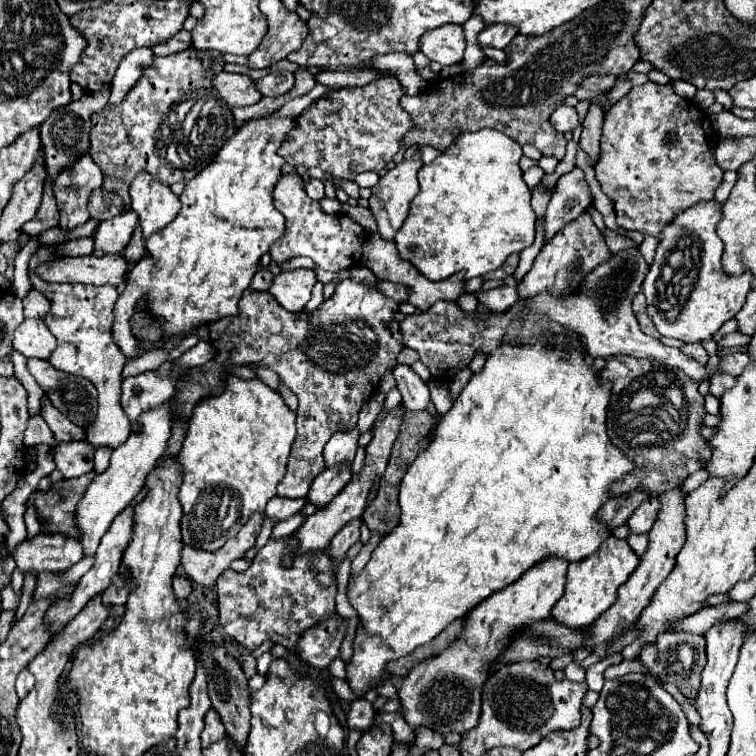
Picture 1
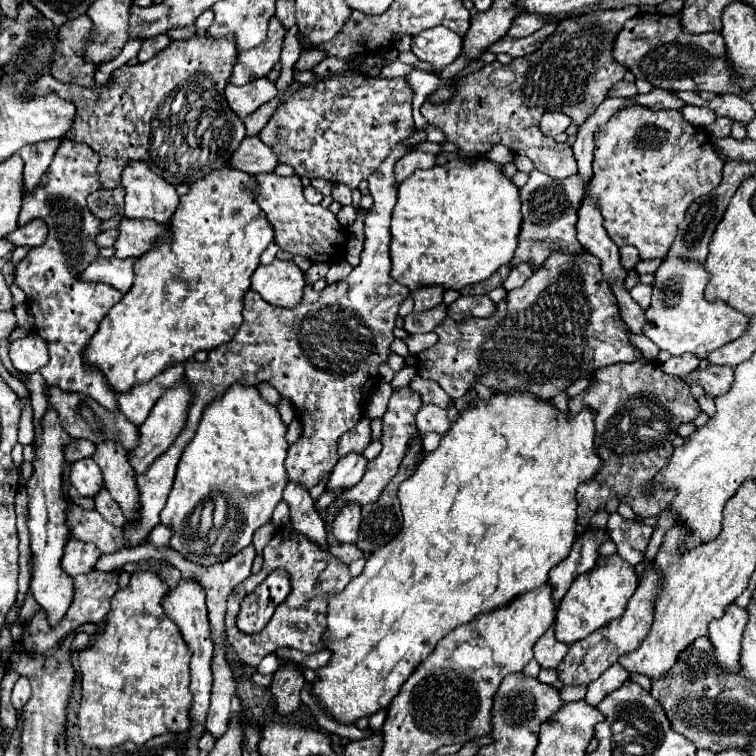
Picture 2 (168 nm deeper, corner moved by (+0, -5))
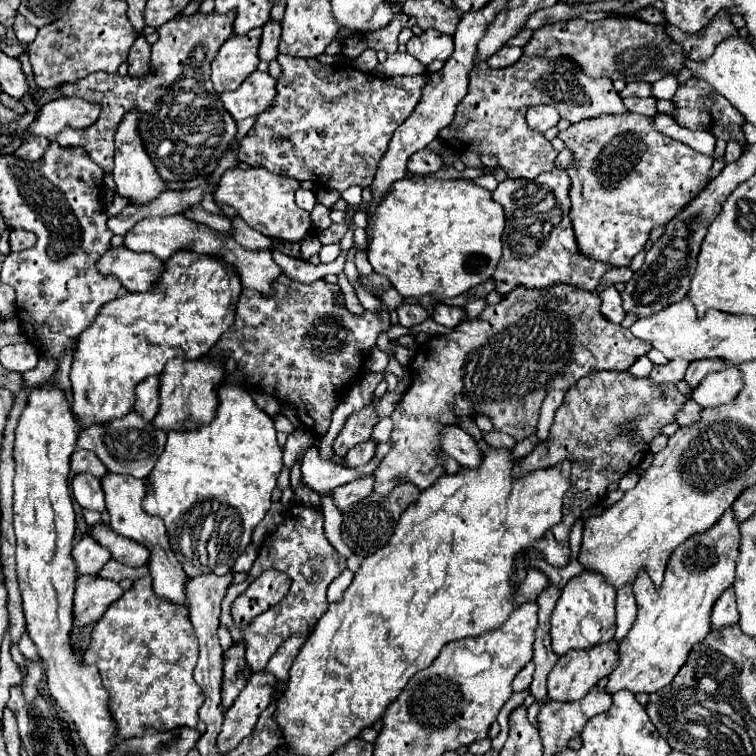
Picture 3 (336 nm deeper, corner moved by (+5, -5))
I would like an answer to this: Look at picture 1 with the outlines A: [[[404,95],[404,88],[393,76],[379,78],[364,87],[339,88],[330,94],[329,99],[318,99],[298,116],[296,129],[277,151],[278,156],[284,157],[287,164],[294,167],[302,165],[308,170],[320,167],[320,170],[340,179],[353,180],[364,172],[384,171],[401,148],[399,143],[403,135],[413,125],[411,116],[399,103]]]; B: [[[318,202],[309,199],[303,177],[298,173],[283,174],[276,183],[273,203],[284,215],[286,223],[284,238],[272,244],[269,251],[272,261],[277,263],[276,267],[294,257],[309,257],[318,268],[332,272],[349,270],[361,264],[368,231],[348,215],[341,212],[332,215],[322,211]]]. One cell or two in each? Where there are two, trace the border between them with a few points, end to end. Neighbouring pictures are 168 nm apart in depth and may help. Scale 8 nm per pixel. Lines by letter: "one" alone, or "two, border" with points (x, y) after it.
A: one
B: one

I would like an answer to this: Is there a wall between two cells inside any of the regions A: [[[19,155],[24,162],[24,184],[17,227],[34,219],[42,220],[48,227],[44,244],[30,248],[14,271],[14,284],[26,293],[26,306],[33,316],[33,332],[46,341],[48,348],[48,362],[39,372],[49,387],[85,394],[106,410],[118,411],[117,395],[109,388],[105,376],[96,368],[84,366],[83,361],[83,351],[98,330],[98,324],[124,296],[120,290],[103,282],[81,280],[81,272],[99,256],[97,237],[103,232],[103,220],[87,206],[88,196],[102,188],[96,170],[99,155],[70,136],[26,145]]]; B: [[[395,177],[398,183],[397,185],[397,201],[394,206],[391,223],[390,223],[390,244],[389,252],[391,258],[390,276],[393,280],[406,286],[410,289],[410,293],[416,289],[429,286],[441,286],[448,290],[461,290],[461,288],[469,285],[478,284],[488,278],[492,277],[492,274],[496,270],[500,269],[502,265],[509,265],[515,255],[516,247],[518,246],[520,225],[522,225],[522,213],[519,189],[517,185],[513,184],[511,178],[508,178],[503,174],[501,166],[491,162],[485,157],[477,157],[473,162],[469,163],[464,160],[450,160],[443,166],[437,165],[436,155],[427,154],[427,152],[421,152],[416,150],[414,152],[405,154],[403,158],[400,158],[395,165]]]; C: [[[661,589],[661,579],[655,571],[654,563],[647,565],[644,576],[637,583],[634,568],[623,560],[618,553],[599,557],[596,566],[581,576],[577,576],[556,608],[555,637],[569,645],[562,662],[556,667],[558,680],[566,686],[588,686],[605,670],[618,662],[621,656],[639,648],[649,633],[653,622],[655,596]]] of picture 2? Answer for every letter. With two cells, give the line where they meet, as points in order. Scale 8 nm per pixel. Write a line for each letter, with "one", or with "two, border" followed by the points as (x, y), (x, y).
A: two, border (61, 139), (55, 154), (39, 178), (38, 183), (31, 190), (23, 187)
B: two, border (436, 165), (418, 169), (398, 184)
C: two, border (637, 583), (625, 610), (617, 618), (569, 645)

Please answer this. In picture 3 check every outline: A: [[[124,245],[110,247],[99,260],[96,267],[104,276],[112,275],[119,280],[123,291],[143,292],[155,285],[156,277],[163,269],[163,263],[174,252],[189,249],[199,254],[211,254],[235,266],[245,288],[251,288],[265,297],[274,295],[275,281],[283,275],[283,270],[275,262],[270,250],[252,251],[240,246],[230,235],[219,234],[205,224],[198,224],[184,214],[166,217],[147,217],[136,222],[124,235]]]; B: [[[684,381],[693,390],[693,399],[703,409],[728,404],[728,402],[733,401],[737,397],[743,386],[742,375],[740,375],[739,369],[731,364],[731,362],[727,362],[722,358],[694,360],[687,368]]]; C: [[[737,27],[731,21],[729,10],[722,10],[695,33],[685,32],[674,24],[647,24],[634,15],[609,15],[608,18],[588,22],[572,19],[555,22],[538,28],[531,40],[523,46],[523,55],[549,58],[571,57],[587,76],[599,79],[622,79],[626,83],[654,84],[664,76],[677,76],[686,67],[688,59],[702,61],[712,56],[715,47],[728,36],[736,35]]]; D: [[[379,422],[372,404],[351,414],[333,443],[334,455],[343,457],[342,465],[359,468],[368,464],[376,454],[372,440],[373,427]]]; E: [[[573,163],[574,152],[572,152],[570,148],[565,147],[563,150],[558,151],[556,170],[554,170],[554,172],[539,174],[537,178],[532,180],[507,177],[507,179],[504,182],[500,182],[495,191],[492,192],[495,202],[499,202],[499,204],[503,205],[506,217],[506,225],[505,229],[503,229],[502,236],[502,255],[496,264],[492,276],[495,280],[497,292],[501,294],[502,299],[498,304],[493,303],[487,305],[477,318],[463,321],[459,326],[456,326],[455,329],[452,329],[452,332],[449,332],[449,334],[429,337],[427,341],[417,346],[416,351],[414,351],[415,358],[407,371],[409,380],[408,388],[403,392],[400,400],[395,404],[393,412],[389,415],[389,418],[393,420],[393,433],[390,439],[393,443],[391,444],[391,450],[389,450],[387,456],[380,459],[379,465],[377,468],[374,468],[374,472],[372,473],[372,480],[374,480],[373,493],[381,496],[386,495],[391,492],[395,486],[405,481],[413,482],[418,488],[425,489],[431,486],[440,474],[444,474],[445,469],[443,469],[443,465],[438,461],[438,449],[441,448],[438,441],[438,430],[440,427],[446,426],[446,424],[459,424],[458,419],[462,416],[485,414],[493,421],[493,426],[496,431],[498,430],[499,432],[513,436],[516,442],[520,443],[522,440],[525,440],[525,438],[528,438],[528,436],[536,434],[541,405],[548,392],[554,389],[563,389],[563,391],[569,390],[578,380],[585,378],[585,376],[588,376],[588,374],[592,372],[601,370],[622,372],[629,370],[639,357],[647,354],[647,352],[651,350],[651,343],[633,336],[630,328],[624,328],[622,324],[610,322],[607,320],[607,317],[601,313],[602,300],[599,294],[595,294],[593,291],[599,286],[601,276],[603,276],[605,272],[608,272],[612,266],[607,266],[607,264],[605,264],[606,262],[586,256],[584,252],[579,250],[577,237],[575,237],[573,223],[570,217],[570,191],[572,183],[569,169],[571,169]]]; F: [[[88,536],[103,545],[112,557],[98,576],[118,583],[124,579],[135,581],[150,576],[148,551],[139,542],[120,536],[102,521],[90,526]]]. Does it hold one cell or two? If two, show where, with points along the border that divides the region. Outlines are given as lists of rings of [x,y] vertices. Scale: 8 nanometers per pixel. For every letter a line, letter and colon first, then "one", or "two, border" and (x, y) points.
A: two, border (123, 245), (133, 251), (149, 251), (163, 261)
B: two, border (733, 365), (708, 373), (692, 389)
C: two, border (666, 25), (665, 32), (682, 47), (688, 58)
D: two, border (370, 439), (358, 443), (343, 457)
E: two, border (593, 290), (561, 282), (546, 287), (527, 287), (522, 284), (502, 297)
F: two, border (112, 559), (114, 558), (131, 566), (147, 565)

